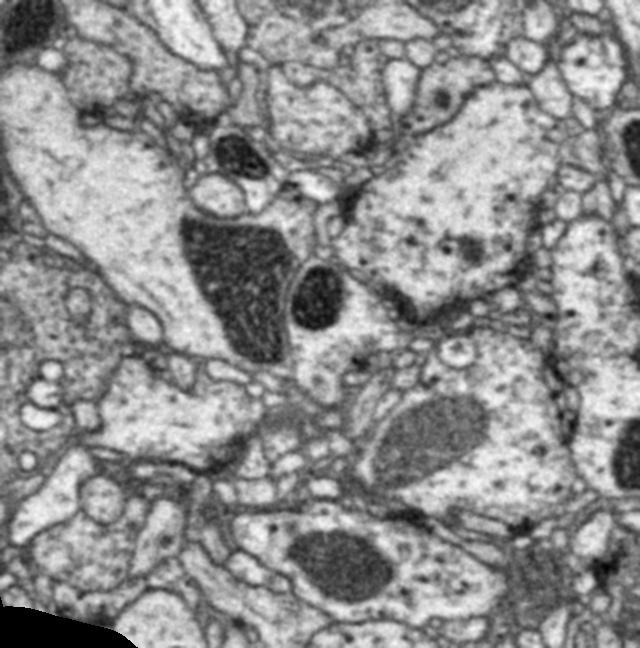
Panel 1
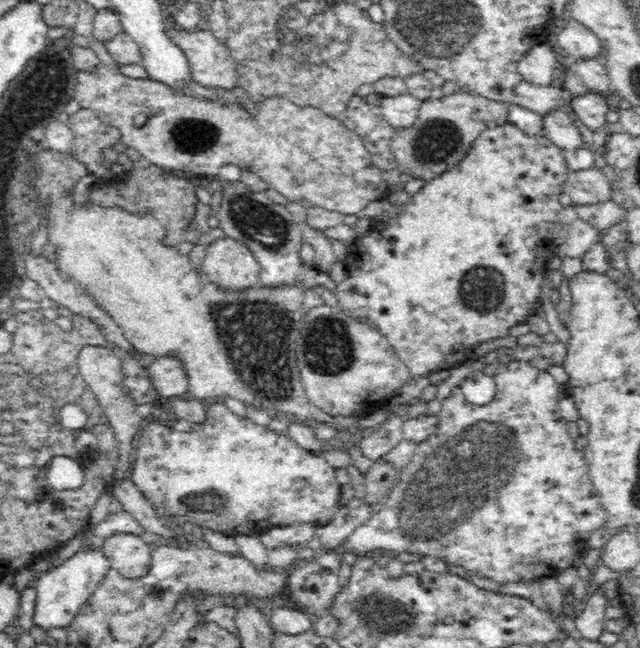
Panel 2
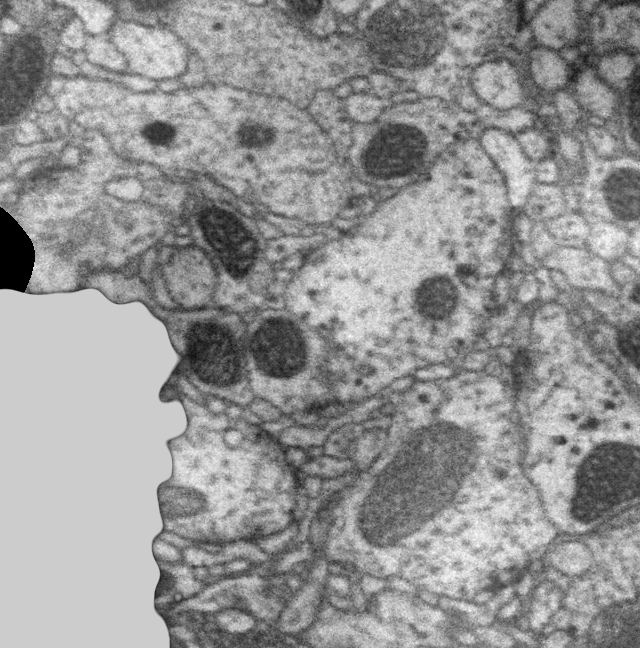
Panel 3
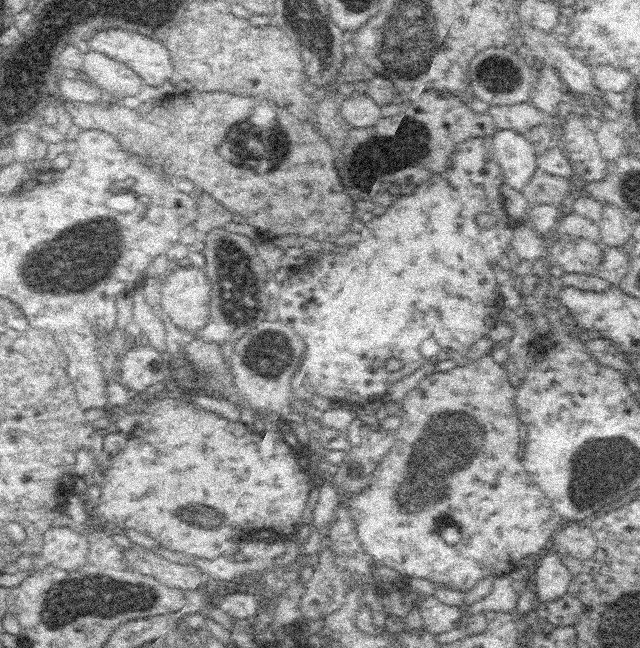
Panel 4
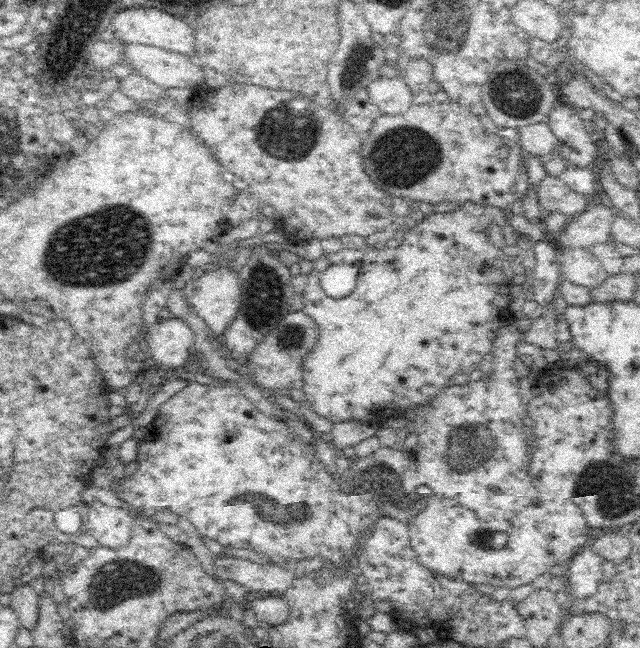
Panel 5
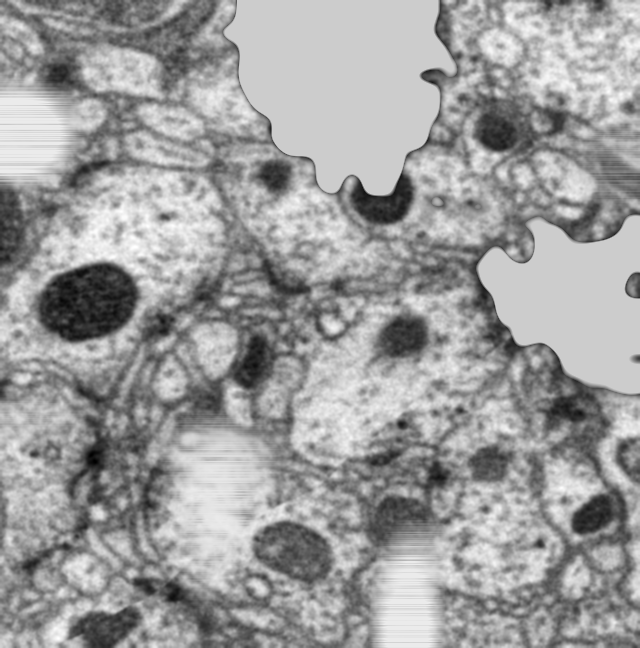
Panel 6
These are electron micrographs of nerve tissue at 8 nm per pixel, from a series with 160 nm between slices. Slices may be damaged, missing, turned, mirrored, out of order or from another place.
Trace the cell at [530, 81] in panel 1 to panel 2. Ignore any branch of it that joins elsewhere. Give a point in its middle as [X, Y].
[560, 130]

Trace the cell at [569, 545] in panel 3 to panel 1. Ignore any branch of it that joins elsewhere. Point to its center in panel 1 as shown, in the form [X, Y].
[591, 540]

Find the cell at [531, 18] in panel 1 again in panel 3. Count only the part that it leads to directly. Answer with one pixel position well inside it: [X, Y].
[500, 84]

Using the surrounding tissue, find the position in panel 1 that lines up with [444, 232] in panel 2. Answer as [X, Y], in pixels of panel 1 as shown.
[437, 194]

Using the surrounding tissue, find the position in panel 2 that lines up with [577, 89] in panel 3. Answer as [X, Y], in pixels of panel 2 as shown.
[614, 78]

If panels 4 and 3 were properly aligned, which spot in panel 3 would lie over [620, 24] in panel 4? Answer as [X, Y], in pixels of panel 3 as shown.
[615, 34]

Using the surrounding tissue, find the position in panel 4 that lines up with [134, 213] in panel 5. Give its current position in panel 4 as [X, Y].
[107, 229]

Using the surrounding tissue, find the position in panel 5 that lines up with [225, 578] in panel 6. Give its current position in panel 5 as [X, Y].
[234, 541]

